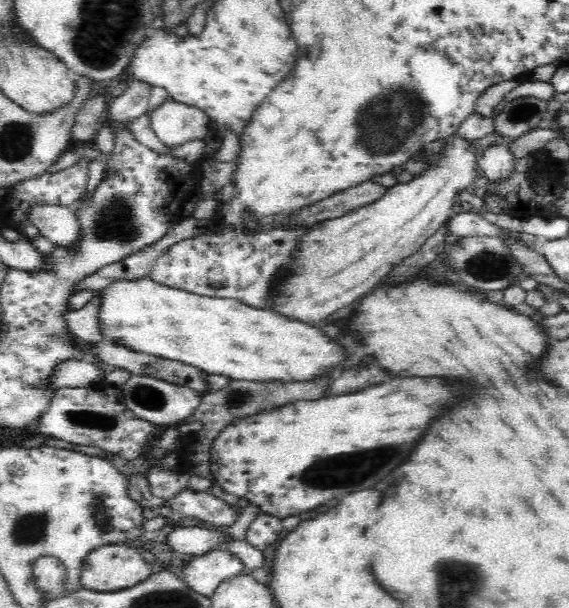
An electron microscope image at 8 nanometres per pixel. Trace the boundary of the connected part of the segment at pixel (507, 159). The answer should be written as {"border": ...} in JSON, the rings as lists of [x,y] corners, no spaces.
{"border":[[[507,144],[491,146],[483,152],[478,166],[491,183],[503,183],[509,179],[515,170],[515,156]]]}

